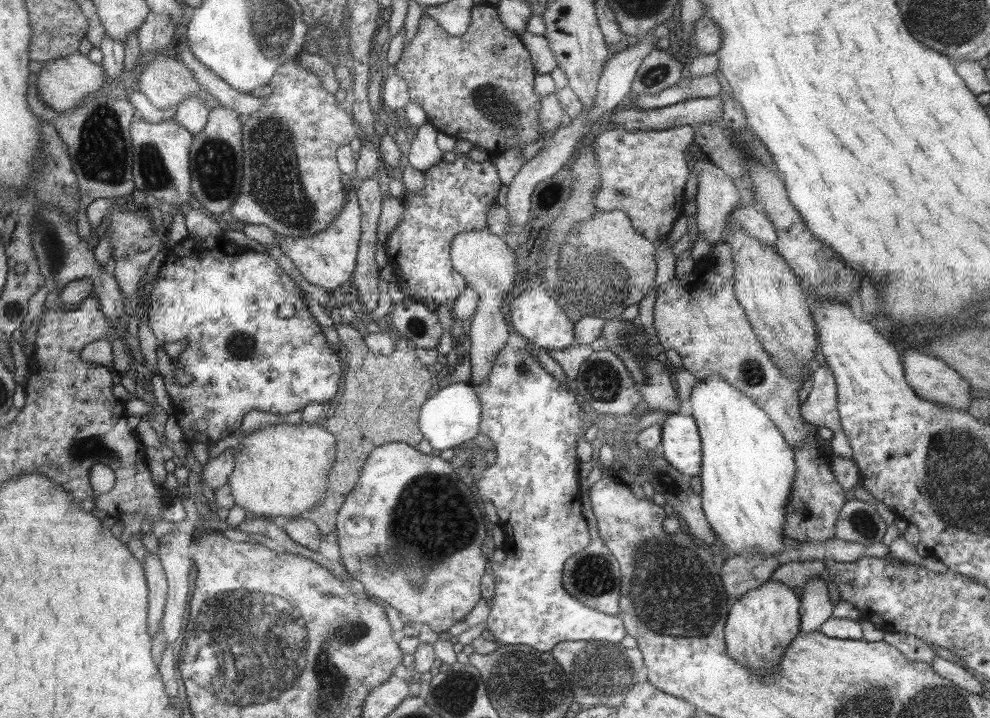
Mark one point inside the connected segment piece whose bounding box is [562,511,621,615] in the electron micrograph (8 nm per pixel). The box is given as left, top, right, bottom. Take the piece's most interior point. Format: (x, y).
(592, 576)

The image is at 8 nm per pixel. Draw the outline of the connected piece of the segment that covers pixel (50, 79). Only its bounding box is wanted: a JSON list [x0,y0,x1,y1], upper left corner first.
[36,51,107,113]

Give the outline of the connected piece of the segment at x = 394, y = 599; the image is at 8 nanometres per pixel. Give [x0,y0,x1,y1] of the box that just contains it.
[334,442,485,636]

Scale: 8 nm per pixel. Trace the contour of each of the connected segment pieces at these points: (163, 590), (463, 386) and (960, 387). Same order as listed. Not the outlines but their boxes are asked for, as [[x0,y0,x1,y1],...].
[[143,551,167,636],[418,383,480,450],[901,349,971,411]]

